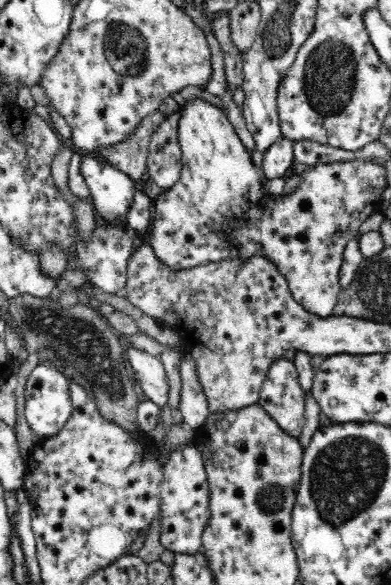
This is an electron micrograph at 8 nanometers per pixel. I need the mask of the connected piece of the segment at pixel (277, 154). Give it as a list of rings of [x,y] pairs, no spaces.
[[[281,137],[263,154],[265,179],[283,178],[291,173],[294,164],[293,141]]]

